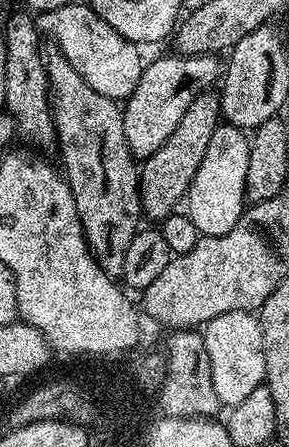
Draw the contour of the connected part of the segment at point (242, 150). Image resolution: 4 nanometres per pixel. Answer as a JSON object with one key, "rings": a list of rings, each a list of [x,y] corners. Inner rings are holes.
{"rings":[[[220,123],[213,131],[185,200],[186,214],[200,236],[221,236],[231,232],[244,213],[247,207],[244,183],[249,167],[249,143],[246,132],[231,124]]]}

